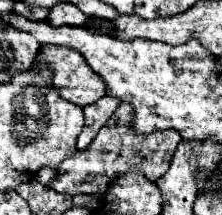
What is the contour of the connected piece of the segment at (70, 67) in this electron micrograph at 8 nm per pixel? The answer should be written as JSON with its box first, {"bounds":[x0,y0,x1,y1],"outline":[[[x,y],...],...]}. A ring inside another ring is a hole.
{"bounds":[36,45,106,107],"outline":[[[44,45],[36,59],[52,69],[52,87],[62,99],[86,107],[106,95],[106,83],[102,77],[96,75],[82,55],[72,47]]]}

